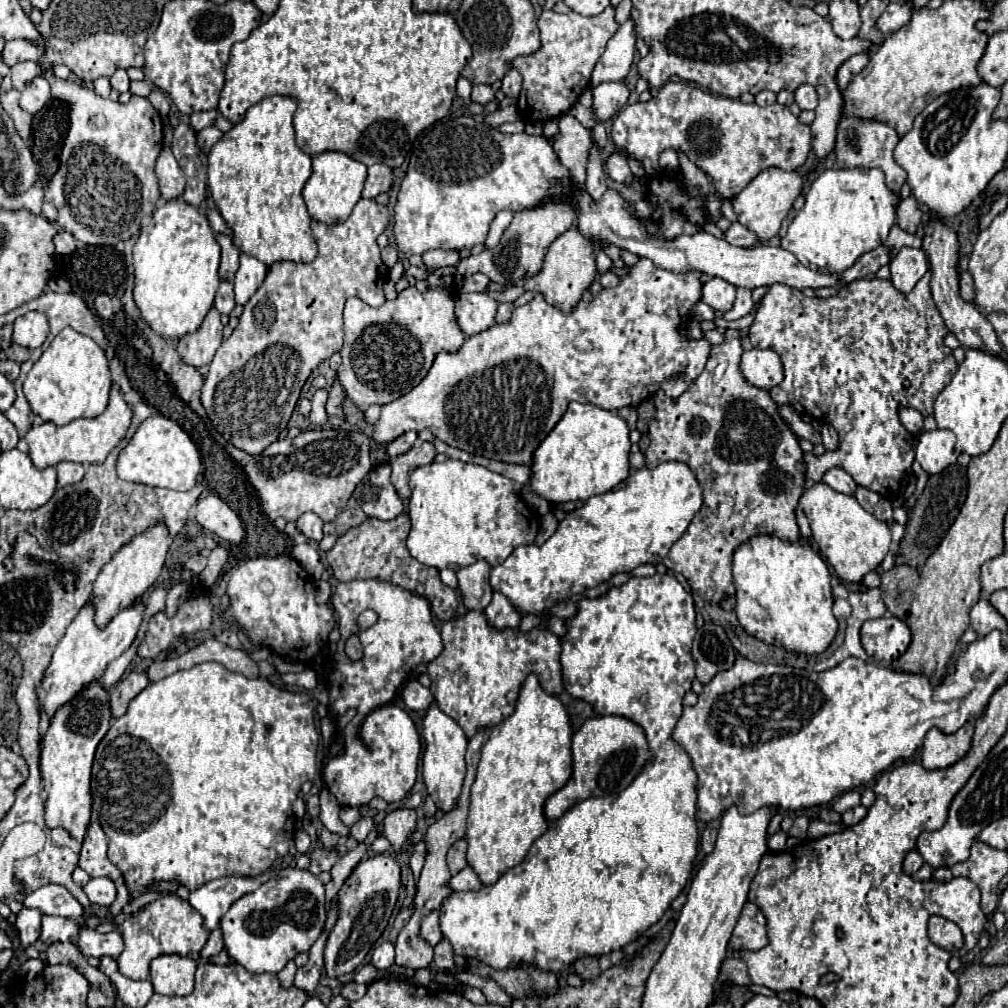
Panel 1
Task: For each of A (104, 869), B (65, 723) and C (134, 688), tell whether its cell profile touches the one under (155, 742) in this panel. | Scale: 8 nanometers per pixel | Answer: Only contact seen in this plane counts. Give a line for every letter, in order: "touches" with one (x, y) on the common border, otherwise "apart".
A: touches (107, 846)
B: touches (91, 769)
C: touches (130, 701)

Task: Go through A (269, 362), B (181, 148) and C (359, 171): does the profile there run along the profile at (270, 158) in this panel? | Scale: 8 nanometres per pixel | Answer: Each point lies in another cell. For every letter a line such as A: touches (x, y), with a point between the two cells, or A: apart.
A: touches (302, 262)
B: touches (206, 175)
C: touches (302, 190)

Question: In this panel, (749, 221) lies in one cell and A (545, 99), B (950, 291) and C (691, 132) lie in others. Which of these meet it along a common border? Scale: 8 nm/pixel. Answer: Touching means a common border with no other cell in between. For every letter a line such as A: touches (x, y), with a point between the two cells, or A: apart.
A: apart
B: apart
C: touches (760, 172)

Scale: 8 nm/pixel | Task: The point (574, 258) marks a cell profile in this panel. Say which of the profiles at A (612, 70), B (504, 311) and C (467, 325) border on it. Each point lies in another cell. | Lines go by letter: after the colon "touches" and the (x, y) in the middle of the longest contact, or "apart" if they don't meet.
A: apart
B: touches (505, 301)
C: touches (491, 297)

